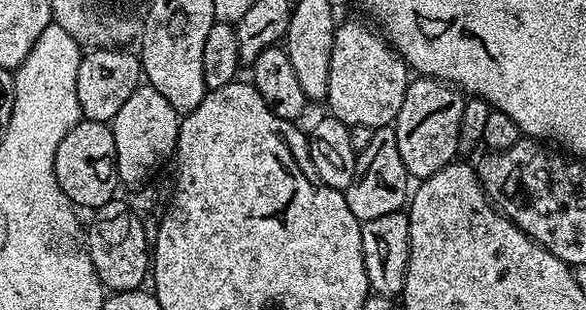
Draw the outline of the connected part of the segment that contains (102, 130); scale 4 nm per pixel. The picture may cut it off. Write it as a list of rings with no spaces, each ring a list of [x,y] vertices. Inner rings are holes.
[[[84,119],[71,127],[55,151],[55,179],[59,179],[59,187],[63,187],[67,199],[82,210],[96,211],[114,200],[116,193],[113,192],[119,189],[119,182],[112,128],[104,121]]]

